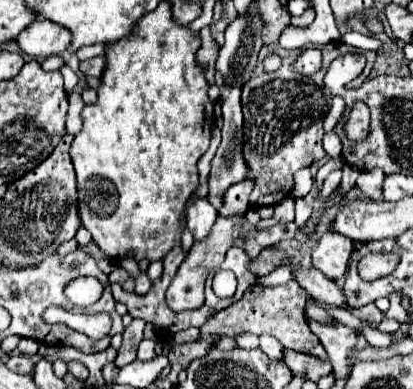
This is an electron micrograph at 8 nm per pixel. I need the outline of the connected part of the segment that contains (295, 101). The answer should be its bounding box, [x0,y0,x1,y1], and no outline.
[243,42,361,208]

